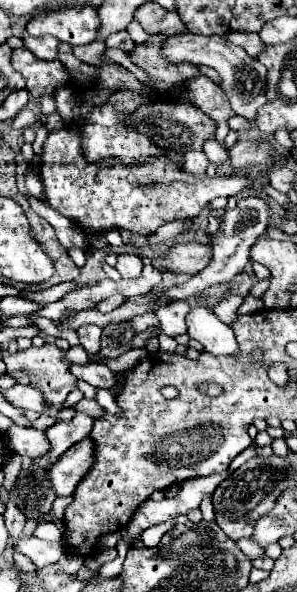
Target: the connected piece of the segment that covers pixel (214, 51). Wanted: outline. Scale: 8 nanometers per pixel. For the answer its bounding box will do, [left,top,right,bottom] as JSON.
[162,34,266,120]

